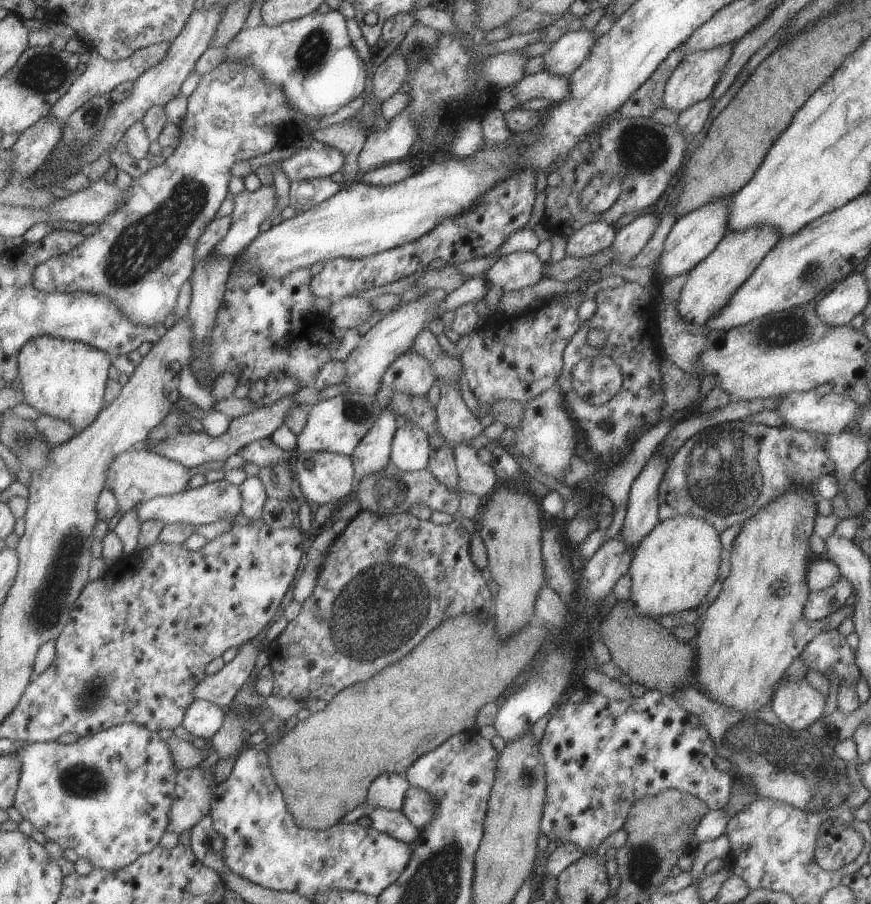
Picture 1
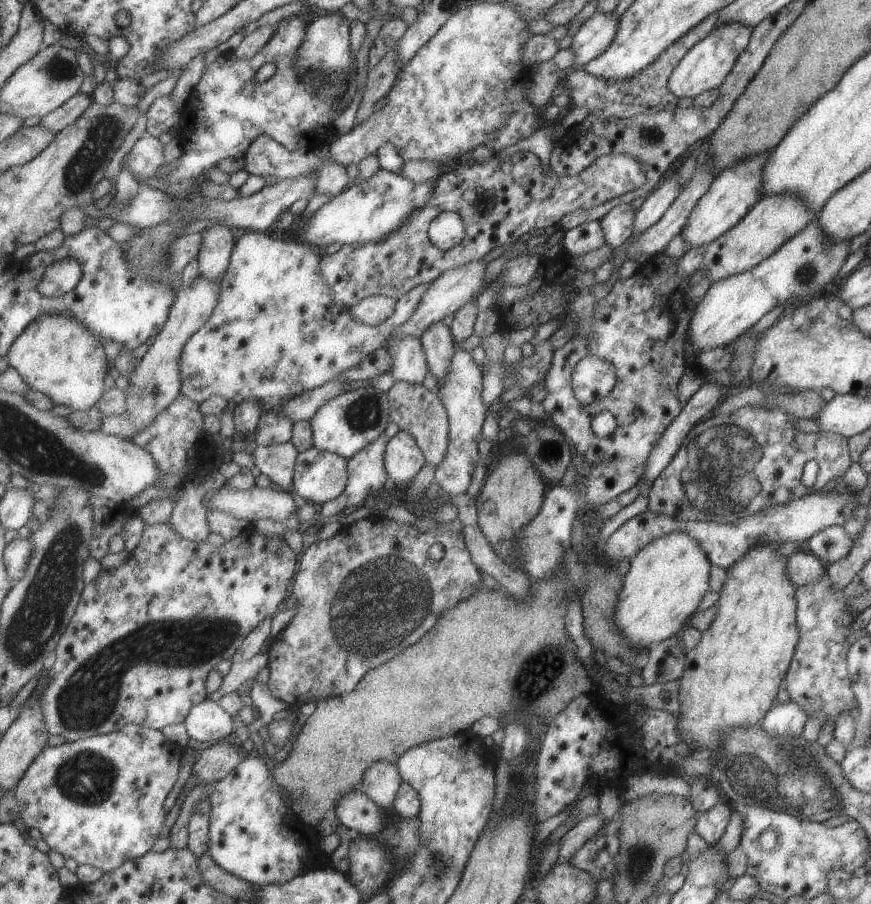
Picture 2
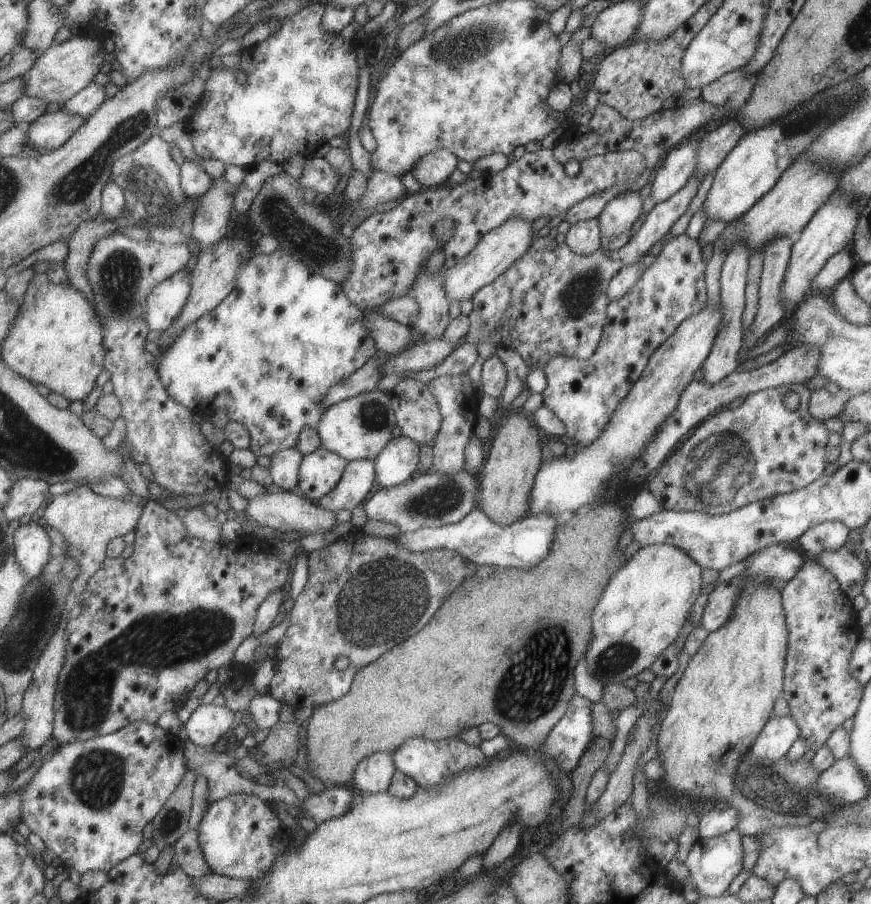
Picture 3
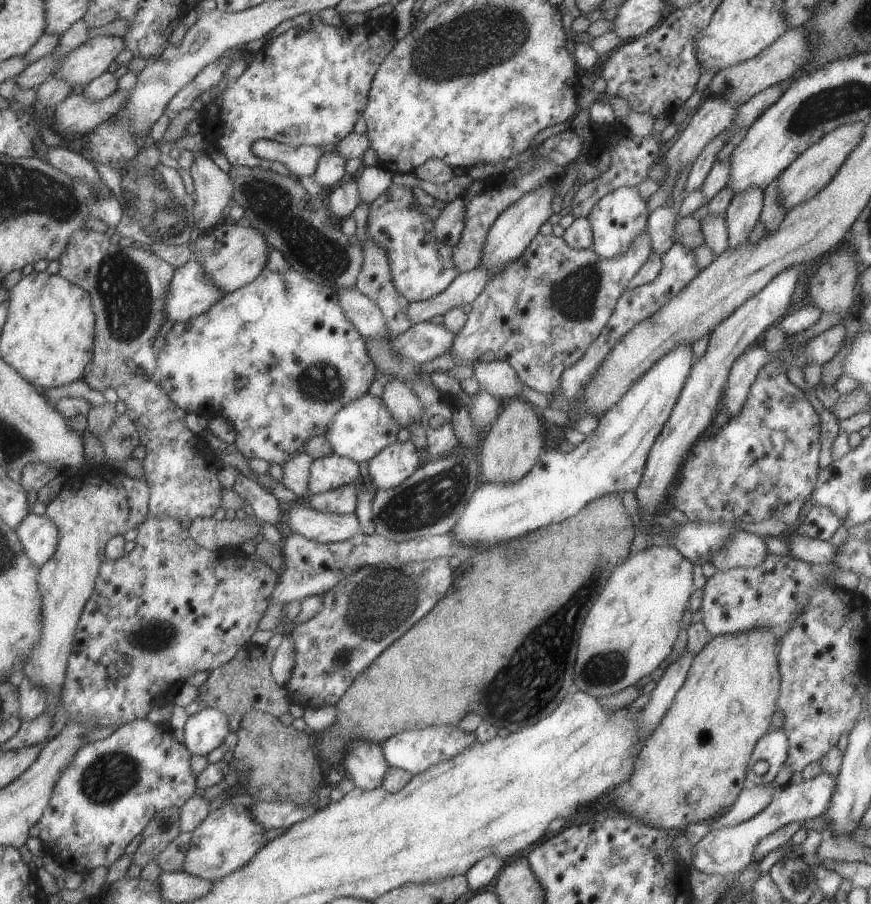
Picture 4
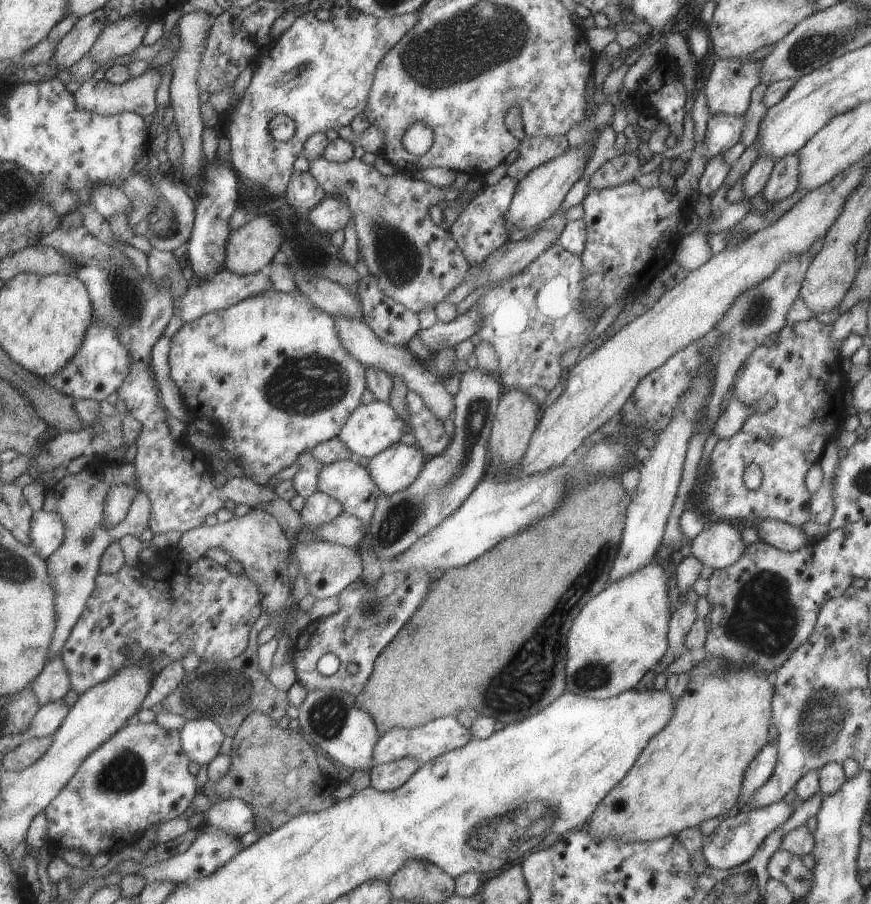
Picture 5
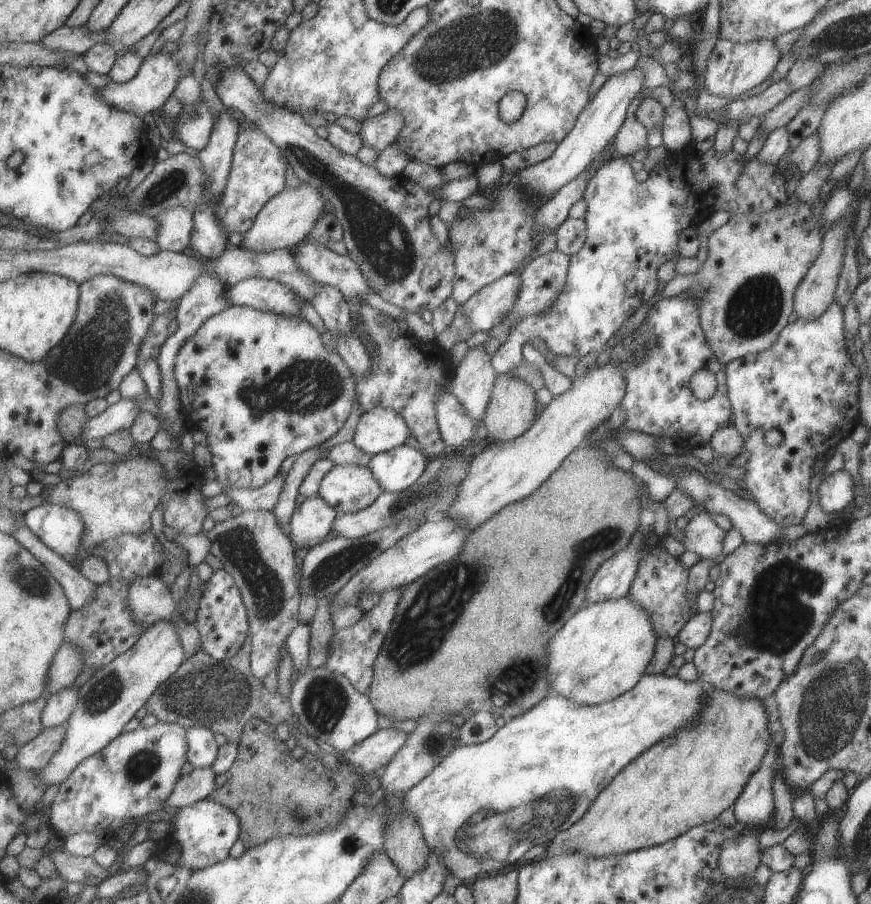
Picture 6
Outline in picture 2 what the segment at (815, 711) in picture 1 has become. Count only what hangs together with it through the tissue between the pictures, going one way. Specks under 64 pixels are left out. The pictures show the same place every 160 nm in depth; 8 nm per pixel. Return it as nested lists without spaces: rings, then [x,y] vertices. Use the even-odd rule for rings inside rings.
[[[789,700],[786,704],[775,703],[760,721],[763,732],[769,736],[799,736],[807,721],[807,714],[799,704]]]

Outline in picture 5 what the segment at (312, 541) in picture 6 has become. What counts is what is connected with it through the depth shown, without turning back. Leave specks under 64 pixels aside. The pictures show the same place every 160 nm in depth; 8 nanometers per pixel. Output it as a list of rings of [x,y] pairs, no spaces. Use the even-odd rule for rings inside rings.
[[[316,491],[304,500],[304,506],[299,510],[300,521],[304,529],[315,528],[317,524],[325,524],[336,518],[343,508],[341,504],[327,496],[327,494]]]

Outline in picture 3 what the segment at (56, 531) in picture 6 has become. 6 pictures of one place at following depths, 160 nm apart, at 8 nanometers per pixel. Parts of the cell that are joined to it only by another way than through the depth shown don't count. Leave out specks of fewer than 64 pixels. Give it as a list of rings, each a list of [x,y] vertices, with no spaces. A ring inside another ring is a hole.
[[[23,520],[13,533],[15,558],[28,579],[40,576],[45,564],[49,563],[54,547],[45,530],[39,524]]]

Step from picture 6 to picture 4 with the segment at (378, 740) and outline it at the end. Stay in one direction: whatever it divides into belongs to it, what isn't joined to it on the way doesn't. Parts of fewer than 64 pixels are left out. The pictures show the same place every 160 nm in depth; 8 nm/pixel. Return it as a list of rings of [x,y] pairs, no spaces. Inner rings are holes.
[[[431,725],[422,729],[407,729],[398,732],[386,738],[380,747],[388,766],[397,767],[416,775],[438,762],[449,760],[475,740],[476,736],[473,733],[461,731],[453,725]]]

